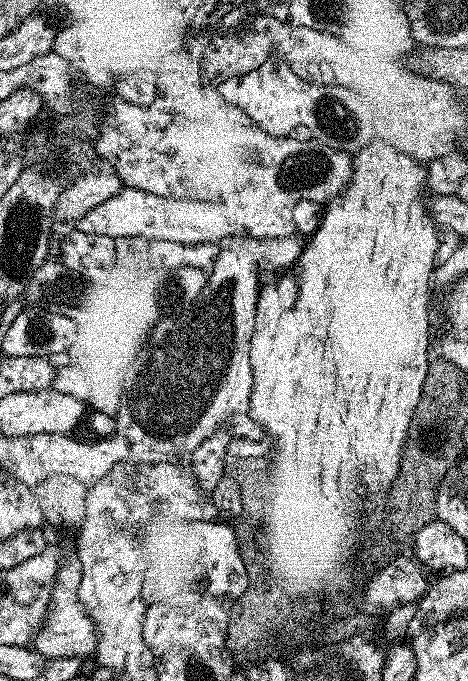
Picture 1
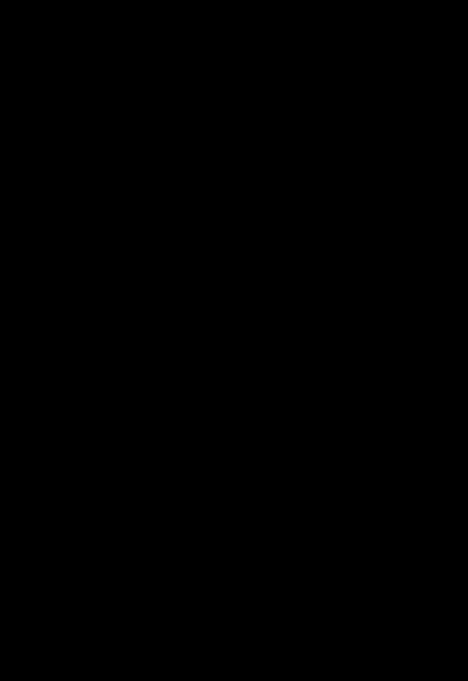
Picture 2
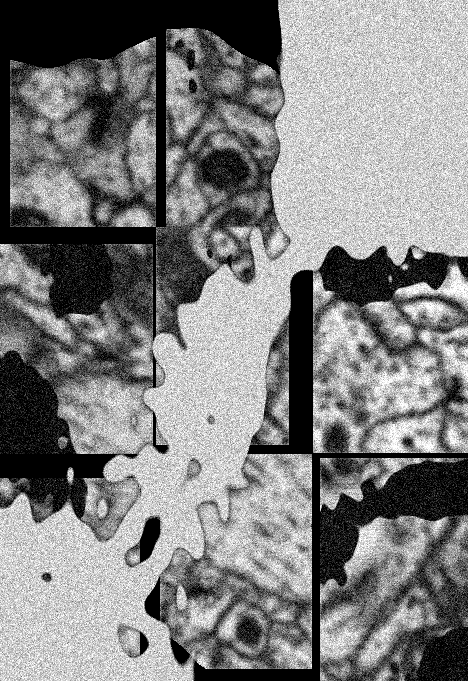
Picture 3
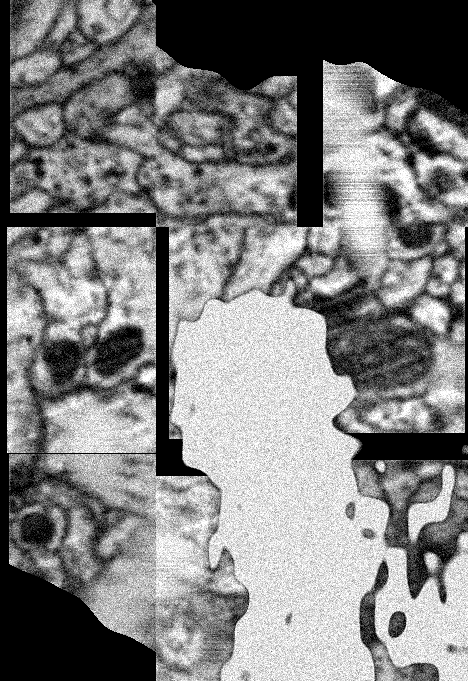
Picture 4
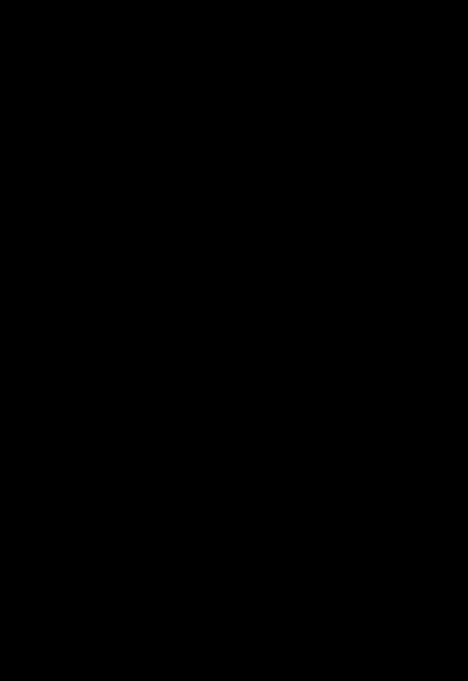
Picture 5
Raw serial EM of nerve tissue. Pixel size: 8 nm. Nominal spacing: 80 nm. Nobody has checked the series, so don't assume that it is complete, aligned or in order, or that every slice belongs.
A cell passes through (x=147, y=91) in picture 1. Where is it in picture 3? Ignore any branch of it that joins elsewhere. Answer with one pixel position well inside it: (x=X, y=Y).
(x=436, y=314)

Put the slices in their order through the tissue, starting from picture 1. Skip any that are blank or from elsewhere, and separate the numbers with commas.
1, 4, 3

